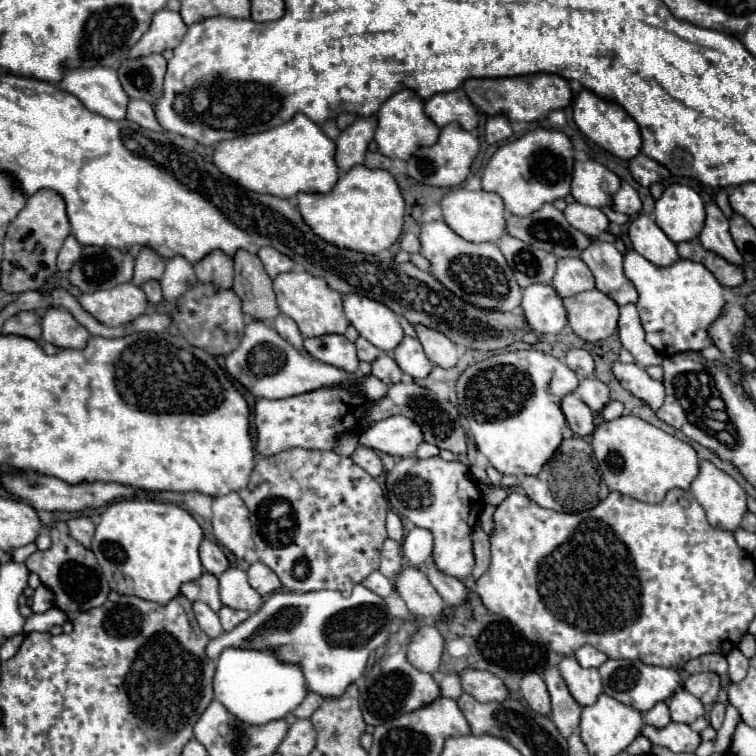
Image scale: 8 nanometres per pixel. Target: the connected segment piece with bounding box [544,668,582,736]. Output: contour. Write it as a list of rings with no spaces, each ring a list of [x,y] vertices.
[[[548,668],[544,672],[544,682],[546,682],[550,698],[552,698],[552,720],[558,728],[558,732],[562,732],[562,736],[570,736],[572,730],[580,724],[582,706],[568,692],[566,682],[560,676],[558,668]]]

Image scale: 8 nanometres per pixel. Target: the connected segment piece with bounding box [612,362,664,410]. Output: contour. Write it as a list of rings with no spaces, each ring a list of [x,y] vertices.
[[[614,362],[612,372],[616,380],[622,384],[622,388],[630,390],[636,398],[644,400],[652,410],[658,410],[664,402],[664,384],[658,380],[652,380],[644,368],[636,364],[622,364]]]

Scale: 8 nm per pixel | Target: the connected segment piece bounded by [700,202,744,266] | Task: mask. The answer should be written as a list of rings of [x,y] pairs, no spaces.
[[[714,202],[706,206],[706,224],[700,232],[700,244],[706,250],[718,252],[732,264],[740,266],[744,262],[738,248],[734,248],[734,240],[728,230],[728,218],[722,214],[722,210]]]

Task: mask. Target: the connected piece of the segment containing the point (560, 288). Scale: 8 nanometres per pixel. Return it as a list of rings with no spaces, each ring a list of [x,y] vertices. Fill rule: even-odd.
[[[558,258],[552,288],[558,292],[560,298],[568,298],[578,292],[592,290],[594,276],[590,276],[590,270],[586,268],[586,264],[582,264],[580,258],[566,258],[566,260]]]

